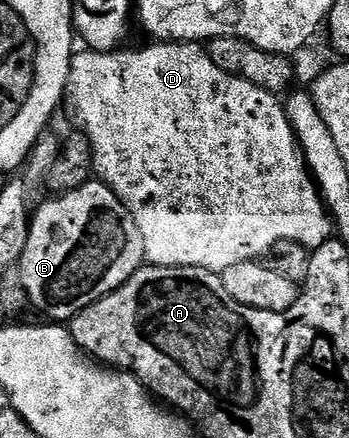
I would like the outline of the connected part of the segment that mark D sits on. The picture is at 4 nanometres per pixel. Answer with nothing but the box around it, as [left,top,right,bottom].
[66,41,330,273]

